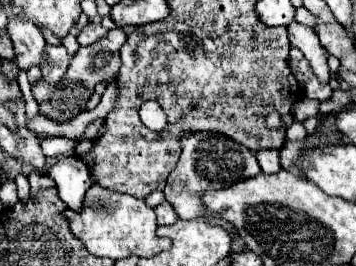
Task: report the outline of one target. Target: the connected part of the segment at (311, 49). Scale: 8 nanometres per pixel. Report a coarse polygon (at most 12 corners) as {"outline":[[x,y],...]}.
{"outline":[[296,20],[290,44],[302,50],[320,82],[330,80],[326,50],[316,32]]}

